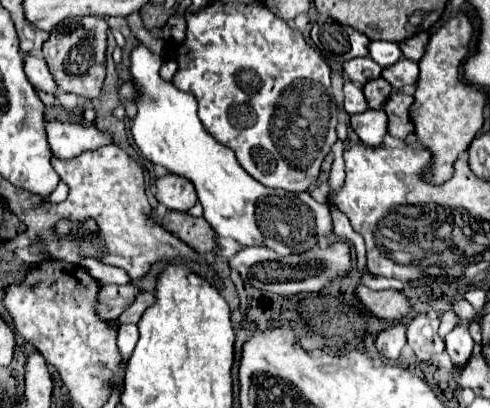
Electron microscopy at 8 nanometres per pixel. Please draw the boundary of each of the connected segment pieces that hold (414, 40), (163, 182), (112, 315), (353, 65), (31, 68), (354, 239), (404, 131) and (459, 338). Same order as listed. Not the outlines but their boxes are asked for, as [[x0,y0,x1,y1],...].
[[398,32,430,62],[156,174,196,212],[98,284,140,320],[344,56,382,84],[24,56,58,94],[330,206,369,274],[382,90,414,138],[446,326,474,370]]

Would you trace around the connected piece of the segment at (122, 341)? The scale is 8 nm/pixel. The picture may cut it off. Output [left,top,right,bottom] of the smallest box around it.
[118,324,138,360]

